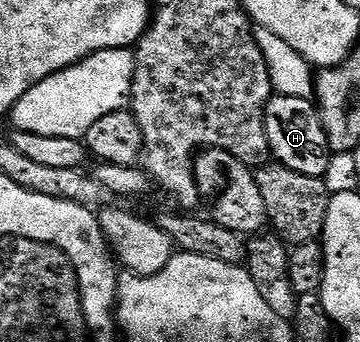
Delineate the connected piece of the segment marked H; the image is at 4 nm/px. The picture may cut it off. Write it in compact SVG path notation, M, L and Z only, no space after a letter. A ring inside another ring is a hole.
M272 95L263 112L263 121L269 138L271 156L278 163L289 166L289 170L297 170L297 174L309 174L320 178L325 176L333 153L314 99Z

